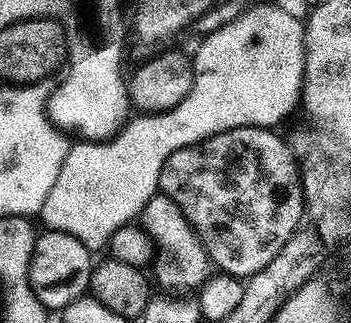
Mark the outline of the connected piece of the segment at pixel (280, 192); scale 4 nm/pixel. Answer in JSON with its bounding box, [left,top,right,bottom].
[159,126,305,280]

